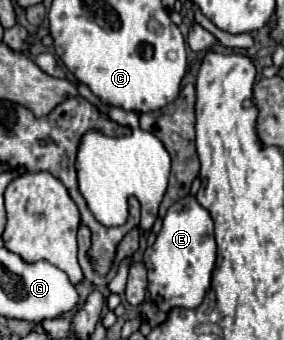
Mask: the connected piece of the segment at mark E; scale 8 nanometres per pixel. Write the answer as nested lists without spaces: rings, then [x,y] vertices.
[[[187,195],[173,203],[163,217],[163,227],[155,243],[147,247],[143,255],[143,263],[149,273],[147,291],[155,305],[165,313],[173,307],[199,307],[205,297],[207,285],[211,283],[215,251],[217,249],[213,237],[213,219],[207,209],[203,209],[193,195]]]

